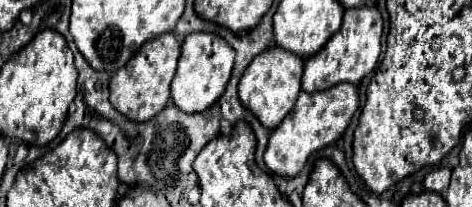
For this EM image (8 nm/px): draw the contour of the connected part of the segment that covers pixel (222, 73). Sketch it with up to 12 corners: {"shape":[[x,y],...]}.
{"shape":[[190,33],[172,81],[186,113],[214,105],[234,49],[214,33]]}

